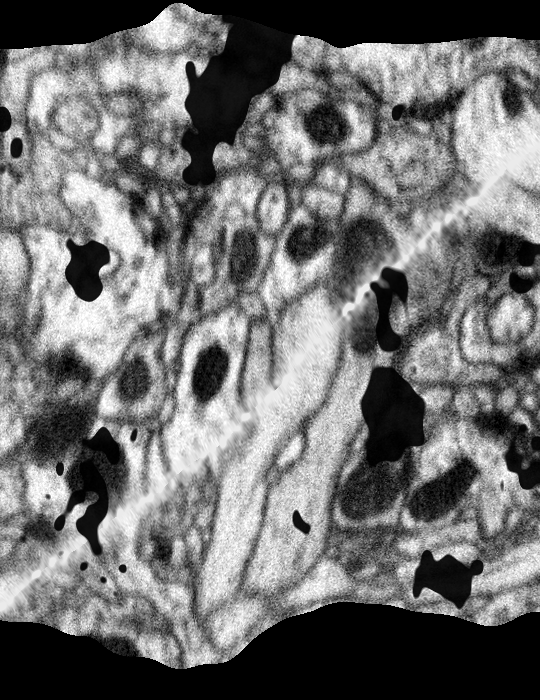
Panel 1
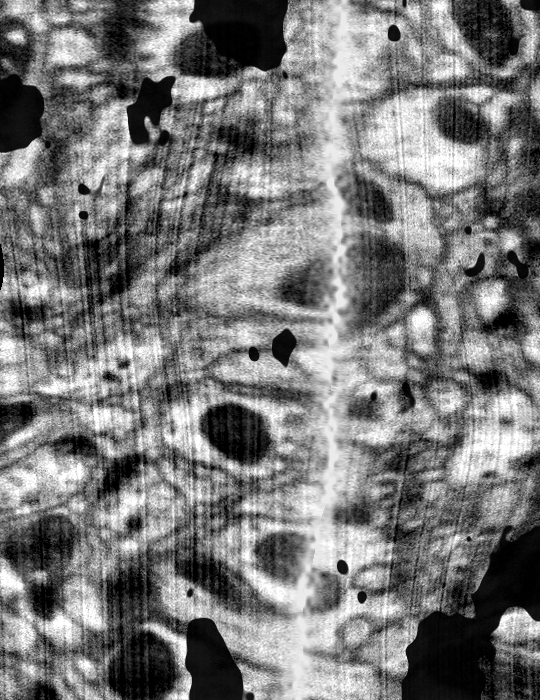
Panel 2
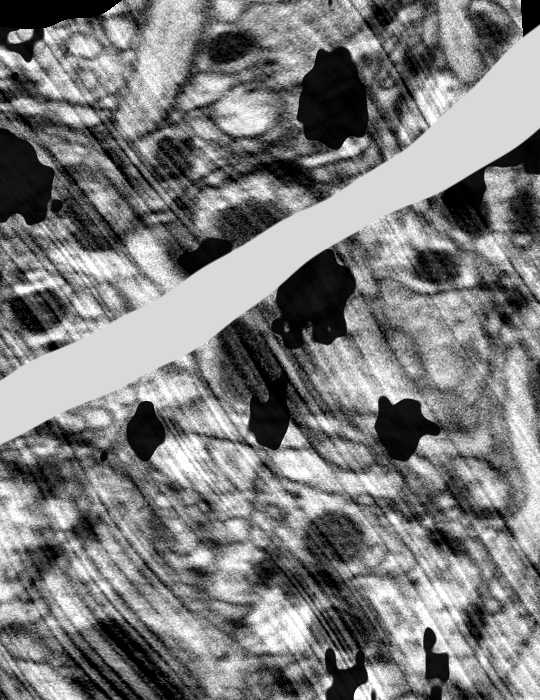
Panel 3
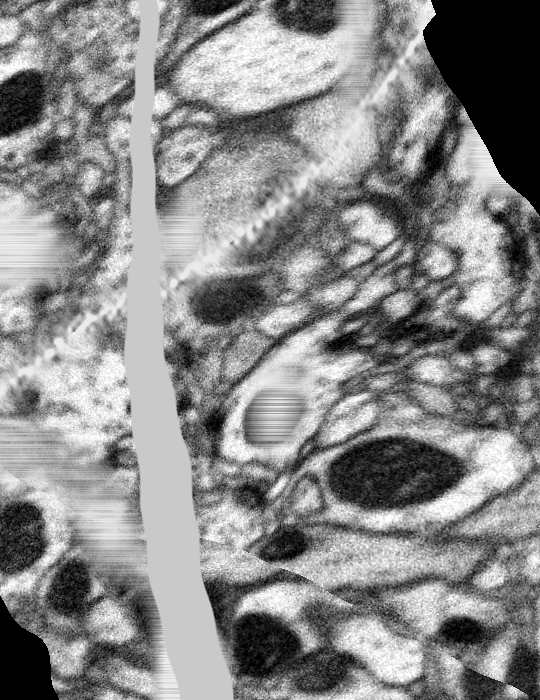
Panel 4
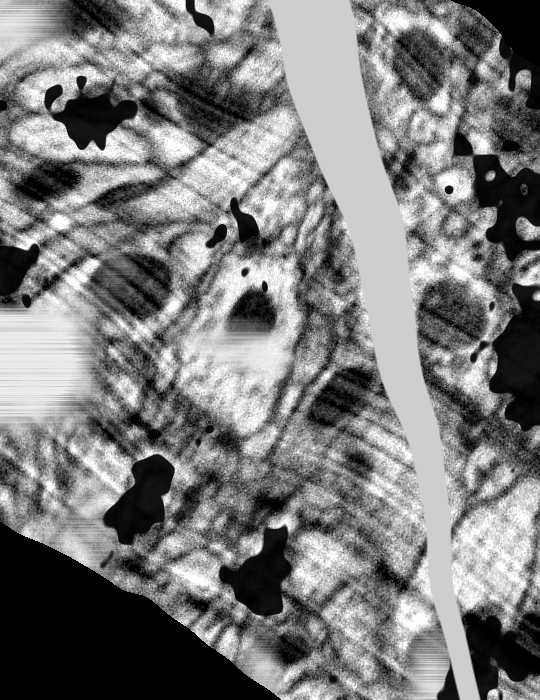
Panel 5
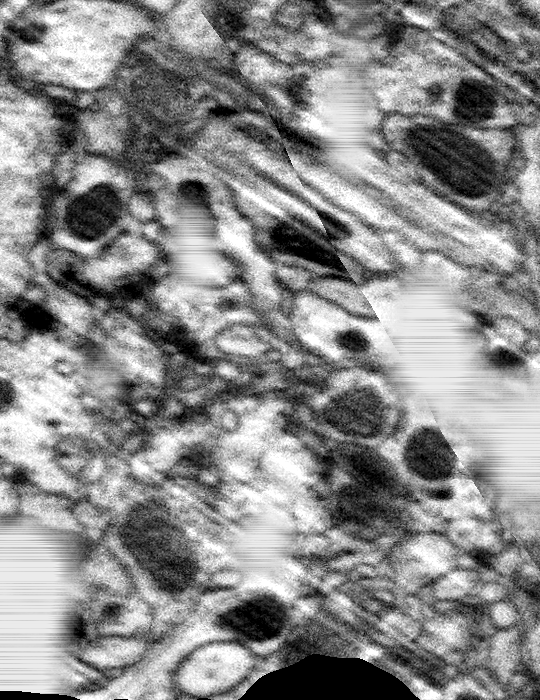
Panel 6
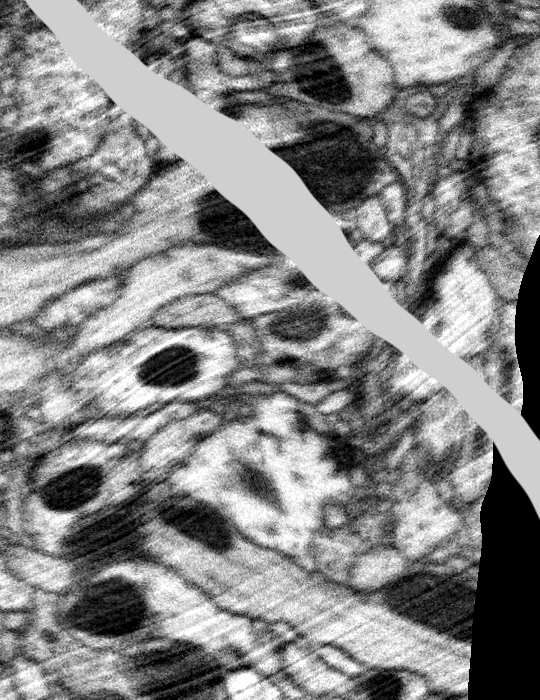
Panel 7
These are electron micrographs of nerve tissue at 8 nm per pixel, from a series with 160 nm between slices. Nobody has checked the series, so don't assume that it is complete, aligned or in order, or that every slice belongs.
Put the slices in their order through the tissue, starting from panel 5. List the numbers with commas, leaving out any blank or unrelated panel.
5, 4, 2, 7, 1, 6, 3

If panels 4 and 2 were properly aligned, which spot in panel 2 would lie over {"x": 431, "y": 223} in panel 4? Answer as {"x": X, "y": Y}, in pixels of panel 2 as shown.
{"x": 483, "y": 366}

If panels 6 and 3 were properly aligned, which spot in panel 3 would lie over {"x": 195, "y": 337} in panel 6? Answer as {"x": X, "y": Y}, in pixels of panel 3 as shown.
{"x": 162, "y": 475}

